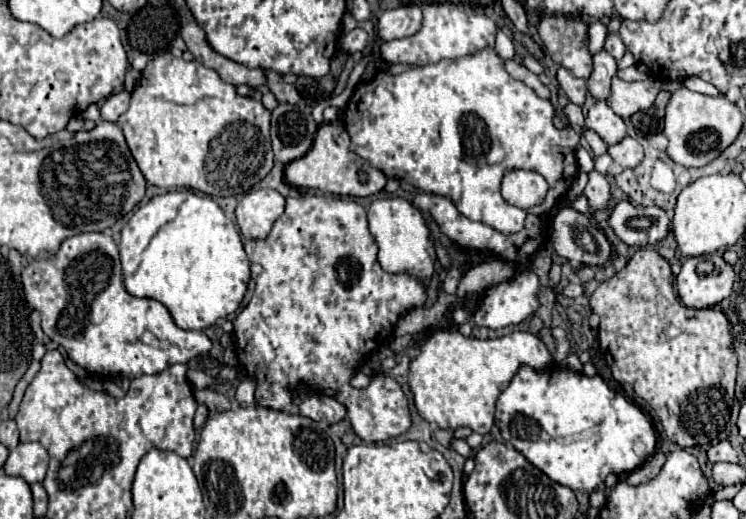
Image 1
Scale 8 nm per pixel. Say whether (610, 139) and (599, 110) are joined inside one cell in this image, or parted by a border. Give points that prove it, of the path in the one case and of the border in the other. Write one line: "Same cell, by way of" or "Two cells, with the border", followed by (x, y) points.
Same cell, by way of (610, 135)

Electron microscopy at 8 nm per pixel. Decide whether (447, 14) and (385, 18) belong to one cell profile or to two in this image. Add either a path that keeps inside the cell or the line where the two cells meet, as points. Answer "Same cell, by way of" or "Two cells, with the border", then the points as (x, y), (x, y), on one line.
Two cells, with the border (380, 41), (386, 42), (403, 39), (411, 37), (420, 31), (423, 25), (422, 7)

